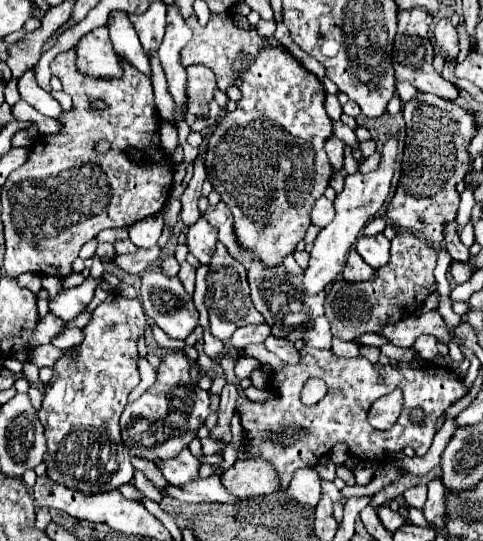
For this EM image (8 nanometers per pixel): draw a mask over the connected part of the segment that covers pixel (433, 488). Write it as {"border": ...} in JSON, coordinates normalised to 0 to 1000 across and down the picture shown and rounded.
{"border":[[[894,887],[886,895],[886,924],[878,932],[878,954],[899,965],[911,961],[919,965],[919,898],[911,887]]]}

